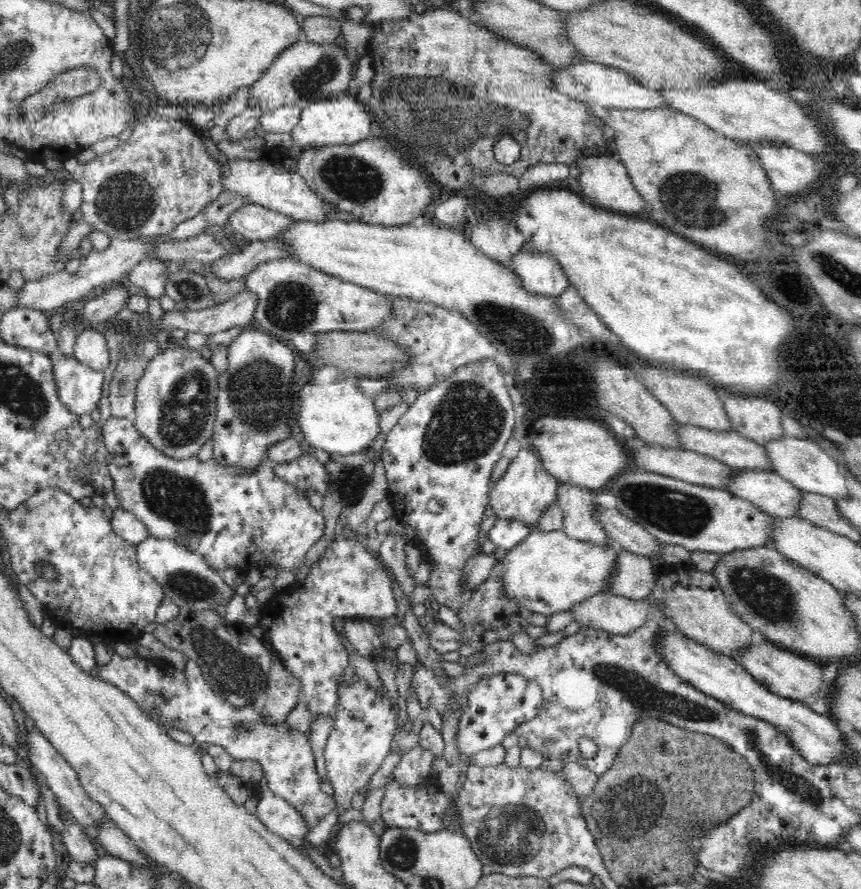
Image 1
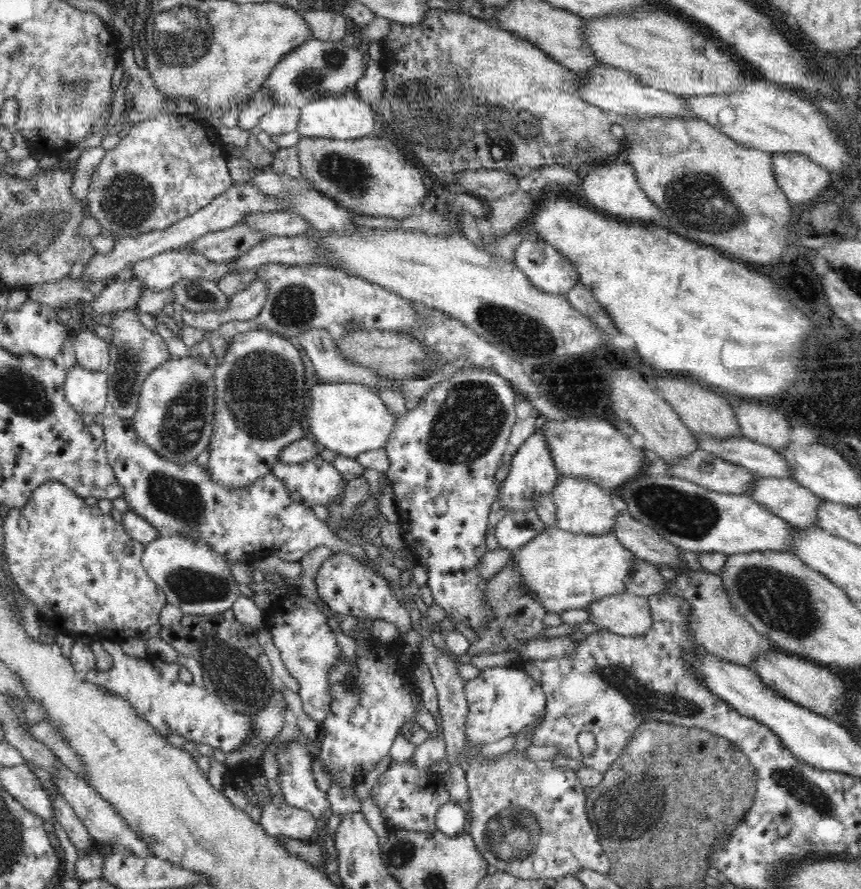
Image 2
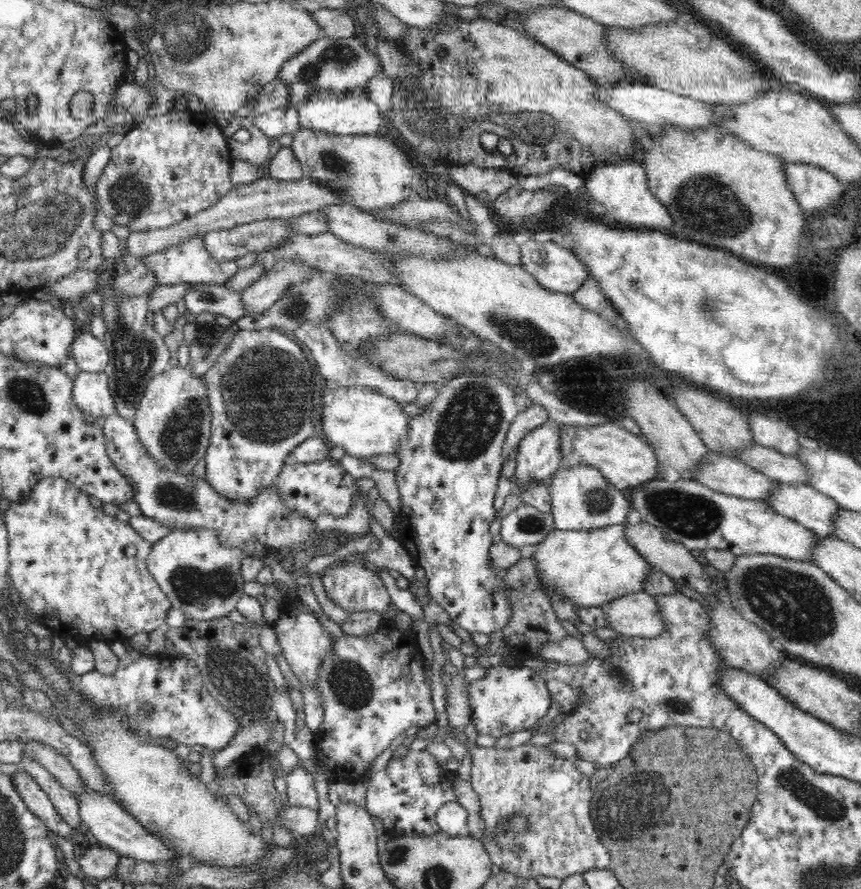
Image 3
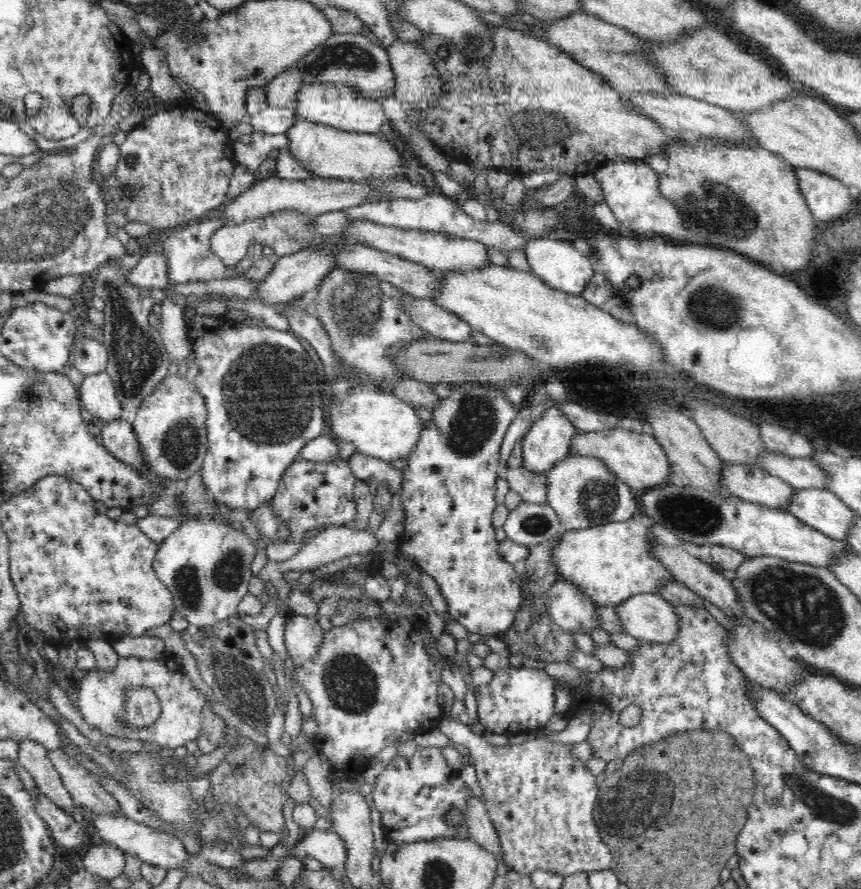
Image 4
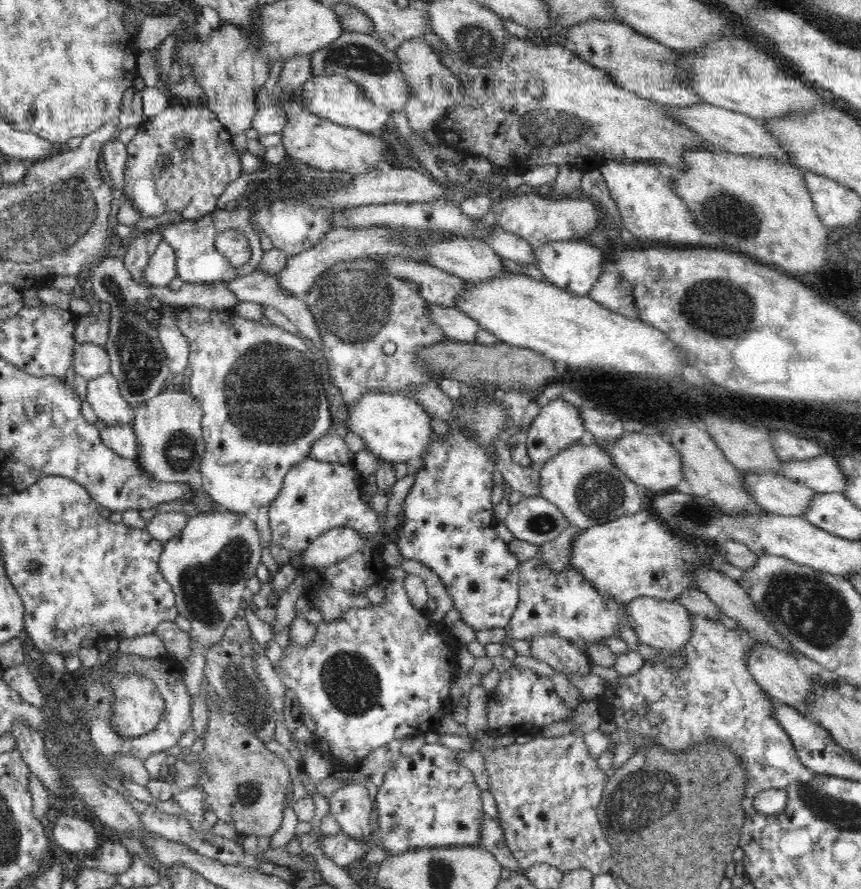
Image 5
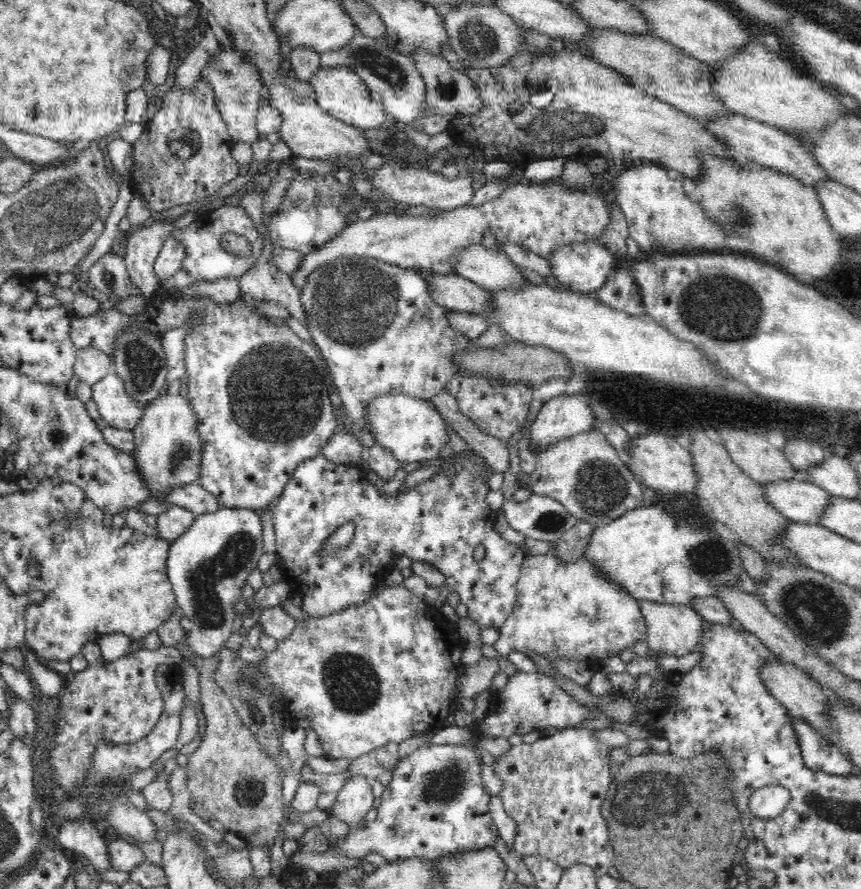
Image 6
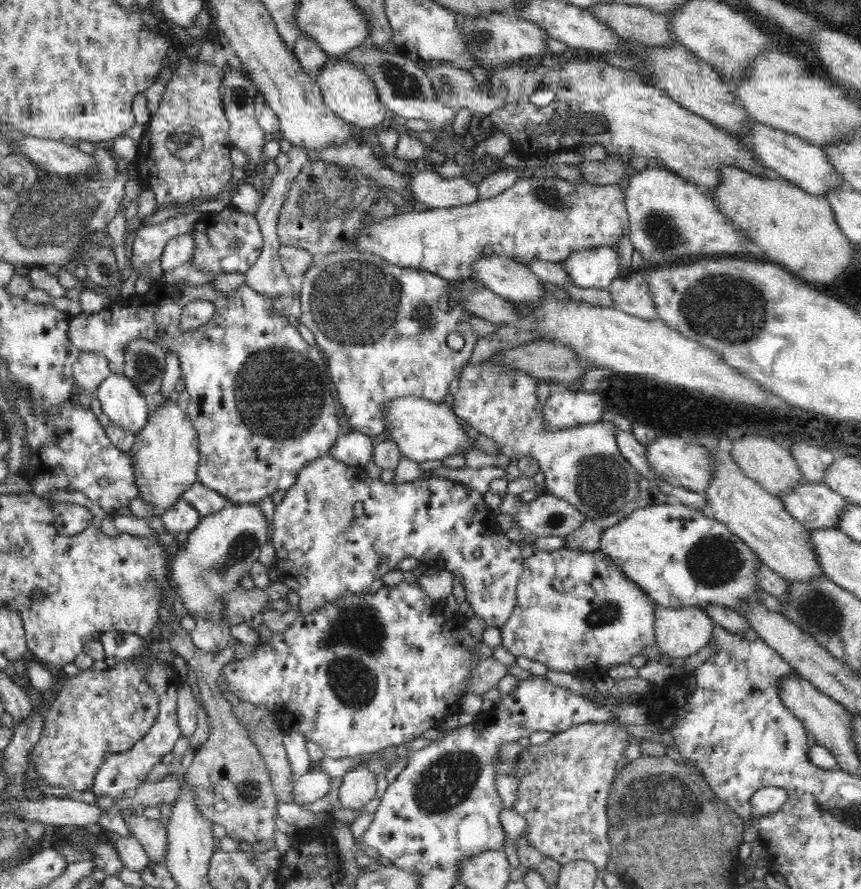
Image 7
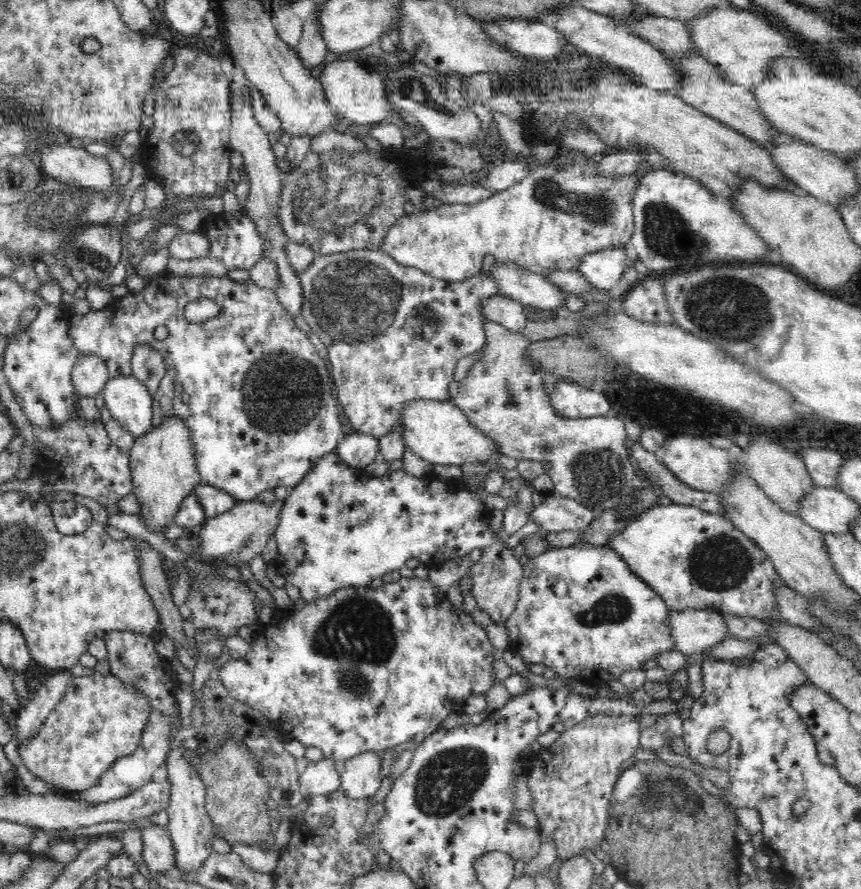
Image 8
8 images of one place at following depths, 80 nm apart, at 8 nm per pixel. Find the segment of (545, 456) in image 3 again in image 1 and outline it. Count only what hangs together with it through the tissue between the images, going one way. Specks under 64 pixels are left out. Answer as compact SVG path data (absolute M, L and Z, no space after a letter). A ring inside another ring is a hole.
M532 447L519 450L500 480L490 489L488 505L499 519L510 519L530 527L532 531L539 529L543 514L557 502L557 491L560 484L548 471L544 471L540 457Z

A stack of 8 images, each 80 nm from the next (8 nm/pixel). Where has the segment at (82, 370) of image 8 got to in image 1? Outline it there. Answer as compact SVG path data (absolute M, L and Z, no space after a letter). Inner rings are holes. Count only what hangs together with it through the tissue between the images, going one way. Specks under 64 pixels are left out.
M94 327L79 334L73 348L73 355L84 365L103 373L108 368L108 342L103 328Z

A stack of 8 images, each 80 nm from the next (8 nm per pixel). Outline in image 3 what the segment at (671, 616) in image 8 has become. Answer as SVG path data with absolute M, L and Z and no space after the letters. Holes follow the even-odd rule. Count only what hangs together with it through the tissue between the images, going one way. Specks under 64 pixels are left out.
M644 591L616 596L600 604L607 621L606 626L620 635L648 637L660 636L664 621L651 594Z

